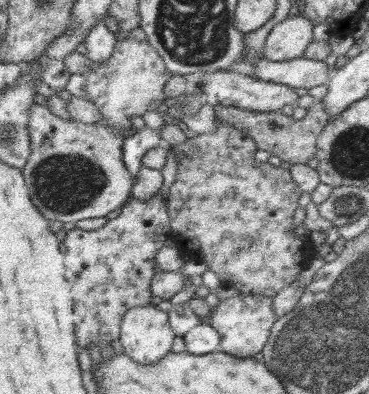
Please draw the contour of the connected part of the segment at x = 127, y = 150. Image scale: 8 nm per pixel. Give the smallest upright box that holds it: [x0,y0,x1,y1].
[123,126,166,179]

